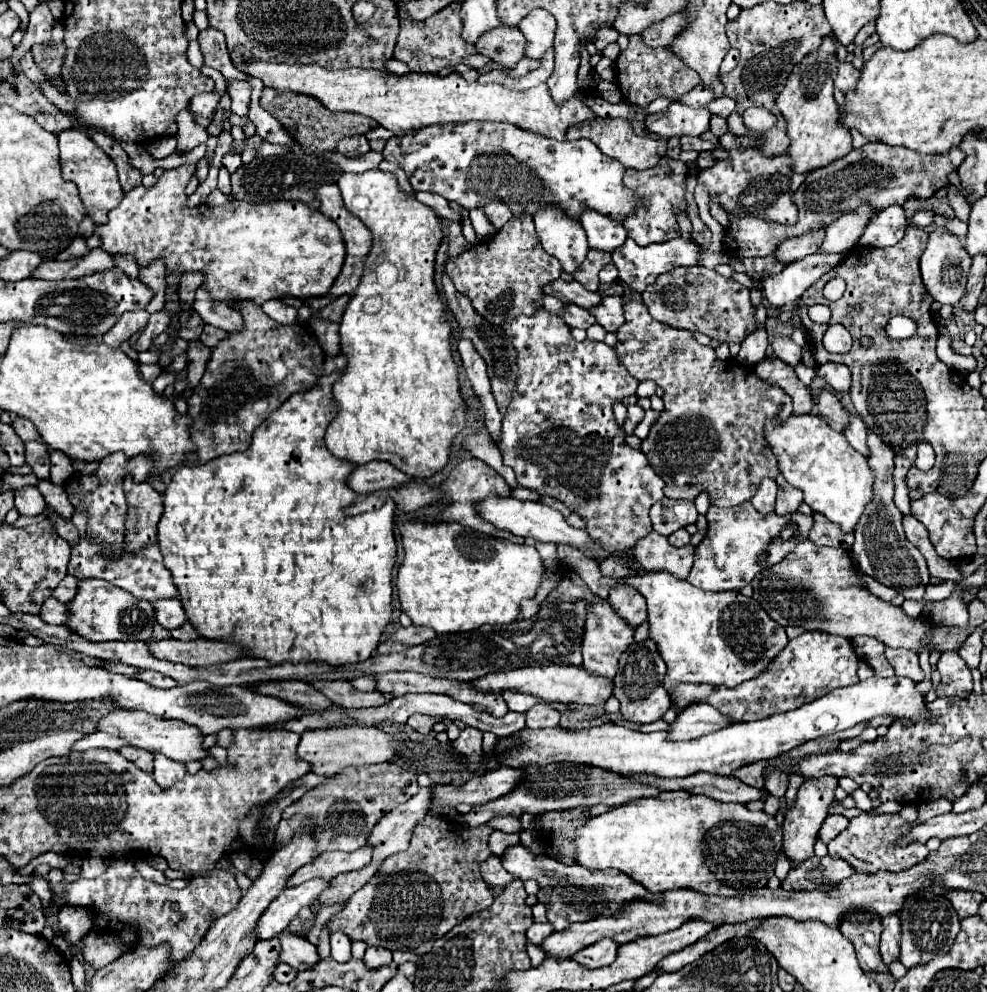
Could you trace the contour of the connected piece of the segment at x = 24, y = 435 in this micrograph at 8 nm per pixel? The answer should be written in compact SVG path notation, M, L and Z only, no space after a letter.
M17 417L17 419L13 421L13 429L15 429L15 433L19 435L19 439L25 441L25 443L39 439L39 431L37 431L35 423L29 421L29 419L25 419L25 417Z

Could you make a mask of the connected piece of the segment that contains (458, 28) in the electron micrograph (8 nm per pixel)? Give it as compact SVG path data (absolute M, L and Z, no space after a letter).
M451 3L447 9L441 9L439 13L427 17L425 21L413 21L401 11L399 17L401 17L401 33L397 41L395 59L405 61L411 67L411 71L437 75L443 67L455 67L459 63L465 63L473 69L483 69L487 63L491 63L489 57L477 53L477 49L463 39L461 35L463 19L459 15L459 3Z

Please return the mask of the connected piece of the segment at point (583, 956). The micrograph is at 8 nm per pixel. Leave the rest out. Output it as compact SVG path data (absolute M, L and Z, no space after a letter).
M603 939L597 941L595 945L589 945L587 949L581 949L579 953L575 953L573 961L577 961L583 967L603 967L609 965L617 959L617 951L619 951L619 943L611 941L611 939Z

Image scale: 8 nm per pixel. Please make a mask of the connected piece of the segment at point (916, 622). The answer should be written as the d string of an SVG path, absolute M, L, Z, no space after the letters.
M811 541L799 543L783 561L763 571L761 585L753 598L773 615L773 619L787 627L799 625L805 631L819 629L841 637L871 635L887 647L921 649L921 639L927 635L925 619L911 619L901 607L885 603L871 595L857 579L857 567L851 555L835 547L819 547Z

